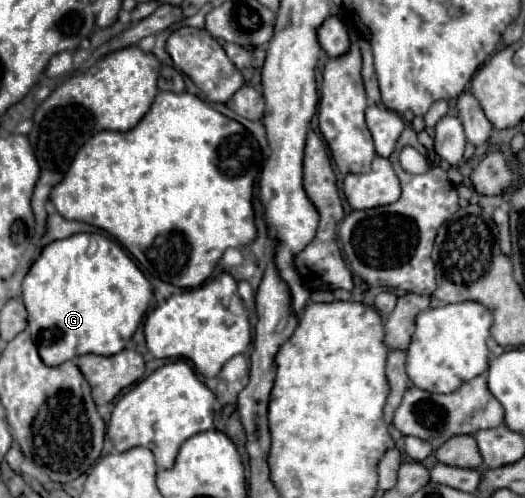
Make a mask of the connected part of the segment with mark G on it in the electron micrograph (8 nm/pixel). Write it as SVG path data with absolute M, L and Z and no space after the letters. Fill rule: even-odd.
M75 233L43 247L23 279L23 303L29 313L29 333L45 365L61 365L77 355L115 355L133 337L145 317L153 287L123 247L101 233Z

